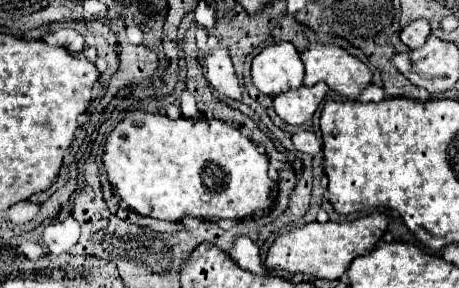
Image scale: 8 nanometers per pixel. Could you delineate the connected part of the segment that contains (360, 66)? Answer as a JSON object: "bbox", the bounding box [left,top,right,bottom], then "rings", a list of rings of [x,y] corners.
{"bbox":[302,43,372,101],"rings":[[[312,43],[302,53],[302,61],[306,65],[304,75],[306,87],[324,81],[342,97],[356,101],[360,93],[372,83],[370,69],[360,59],[348,55],[338,45]]]}

